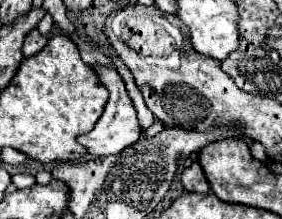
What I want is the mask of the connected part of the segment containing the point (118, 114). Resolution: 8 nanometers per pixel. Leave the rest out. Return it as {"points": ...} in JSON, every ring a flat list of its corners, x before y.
{"points":[[93,65,93,69,99,73,101,77,101,83,109,89,109,101,105,105,105,111,101,115,101,119,95,123,93,131,89,131,87,135,81,135,79,137,79,143,87,147,87,151,95,157,107,157,107,155,117,155,121,153,125,147,133,145,139,137,141,137,141,123,137,119,137,111,135,111,135,105,125,89,125,83,121,79,121,75,115,71,115,69,107,69,107,67,101,67,101,65]]}

